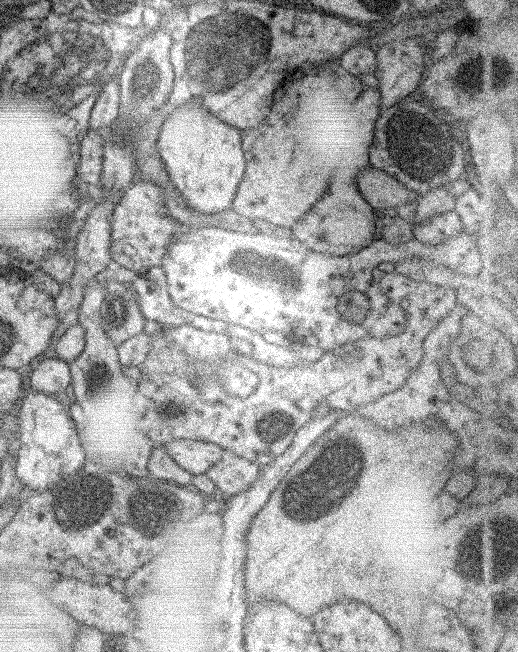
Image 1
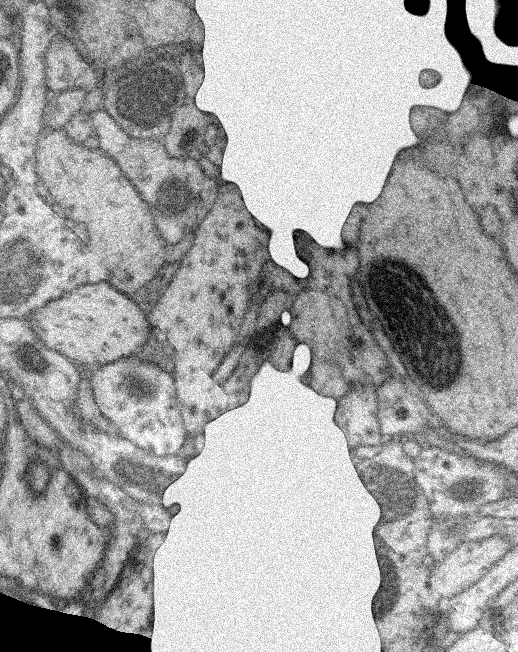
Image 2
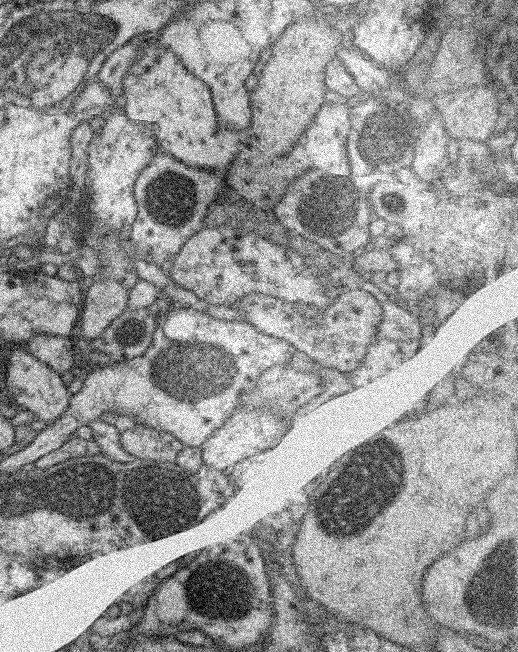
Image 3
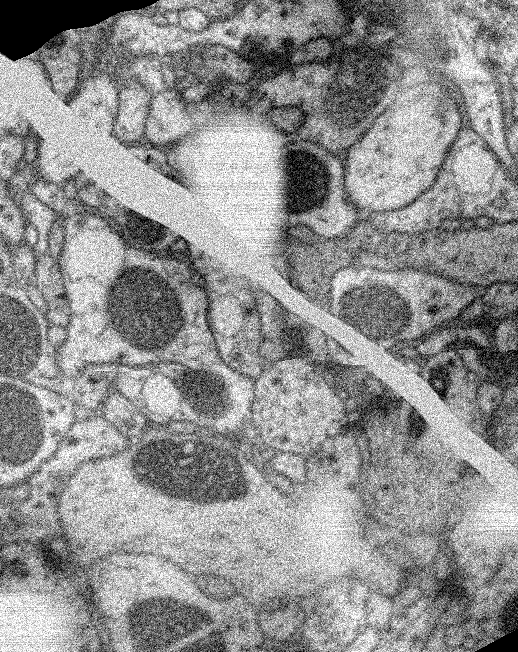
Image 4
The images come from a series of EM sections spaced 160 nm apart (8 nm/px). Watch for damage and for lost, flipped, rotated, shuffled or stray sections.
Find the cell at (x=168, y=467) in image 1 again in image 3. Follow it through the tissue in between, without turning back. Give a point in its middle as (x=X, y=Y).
(x=148, y=444)

